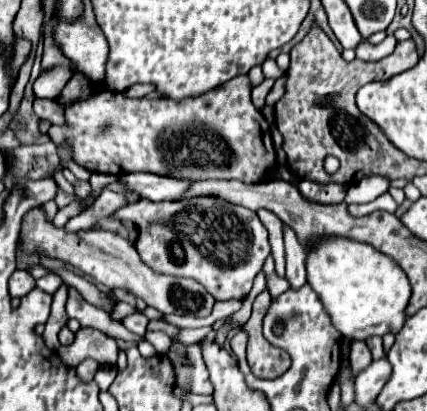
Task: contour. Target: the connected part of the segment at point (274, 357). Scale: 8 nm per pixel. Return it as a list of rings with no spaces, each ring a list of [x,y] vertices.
[[[262,291],[254,305],[252,305],[252,317],[248,323],[242,325],[242,329],[248,333],[248,347],[246,347],[246,359],[254,375],[258,377],[280,377],[290,367],[290,357],[286,351],[270,345],[262,335],[262,319],[268,311],[270,293]]]

